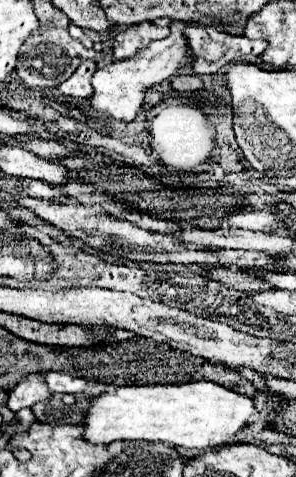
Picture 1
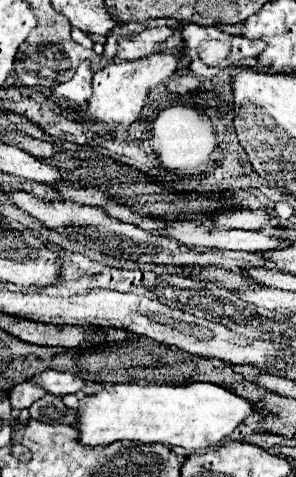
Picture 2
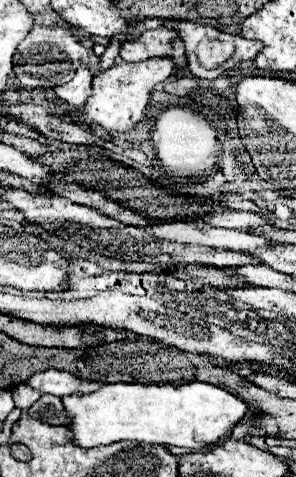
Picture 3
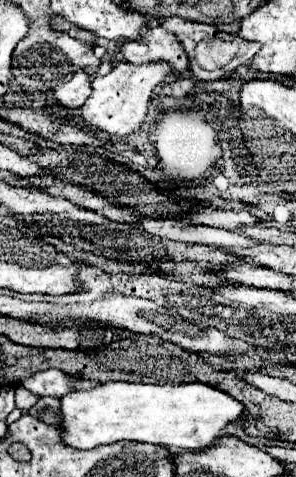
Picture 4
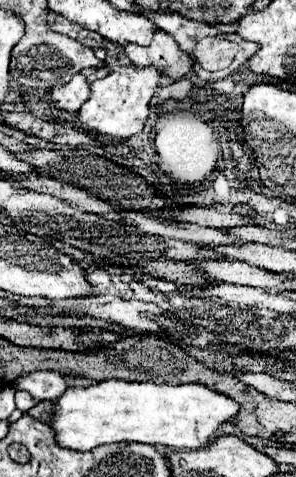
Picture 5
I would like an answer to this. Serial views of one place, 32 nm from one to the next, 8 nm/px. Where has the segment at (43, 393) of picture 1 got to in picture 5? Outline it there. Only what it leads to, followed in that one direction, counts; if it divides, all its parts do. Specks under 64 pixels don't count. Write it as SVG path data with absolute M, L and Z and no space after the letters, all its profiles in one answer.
M16 390L16 408L22 412L28 412L36 404L36 398L32 398L26 390Z

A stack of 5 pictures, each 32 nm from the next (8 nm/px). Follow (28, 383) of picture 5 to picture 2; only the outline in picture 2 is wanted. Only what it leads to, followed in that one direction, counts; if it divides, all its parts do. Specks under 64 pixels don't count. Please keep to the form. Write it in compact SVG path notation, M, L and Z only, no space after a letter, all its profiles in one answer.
M48 370L44 374L38 374L36 376L40 386L48 388L50 394L58 394L58 396L64 396L64 394L80 394L86 386L86 382L68 372L56 372L56 370Z

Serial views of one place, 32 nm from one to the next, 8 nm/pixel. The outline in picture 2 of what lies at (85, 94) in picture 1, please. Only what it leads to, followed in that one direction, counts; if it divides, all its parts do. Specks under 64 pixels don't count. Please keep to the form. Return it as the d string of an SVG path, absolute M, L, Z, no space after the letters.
M86 64L86 68L78 68L76 74L74 74L68 82L56 86L54 90L56 90L60 96L64 96L64 98L74 100L76 104L86 102L86 100L92 96L92 74L94 74L94 72L92 72L90 64Z

